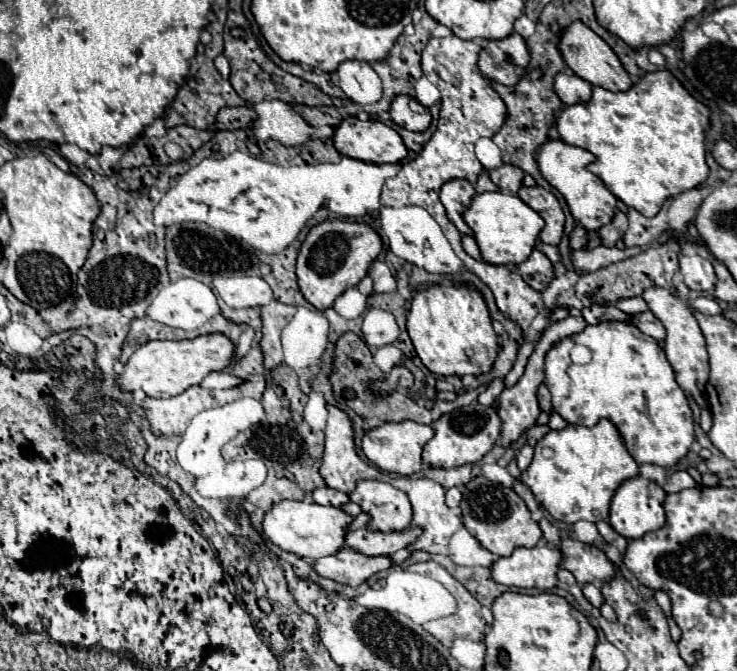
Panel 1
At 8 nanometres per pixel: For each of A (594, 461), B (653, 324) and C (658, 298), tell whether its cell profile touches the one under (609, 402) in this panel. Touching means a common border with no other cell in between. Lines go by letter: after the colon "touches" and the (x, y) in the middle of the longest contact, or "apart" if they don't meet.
A: touches (618, 432)
B: touches (642, 331)
C: touches (674, 373)

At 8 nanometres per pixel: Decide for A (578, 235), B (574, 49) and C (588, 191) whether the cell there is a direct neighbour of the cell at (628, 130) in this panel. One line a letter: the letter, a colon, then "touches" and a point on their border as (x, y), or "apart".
A: apart
B: touches (612, 90)
C: touches (591, 165)

